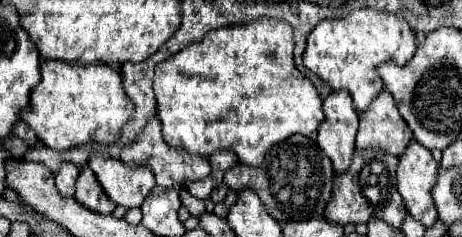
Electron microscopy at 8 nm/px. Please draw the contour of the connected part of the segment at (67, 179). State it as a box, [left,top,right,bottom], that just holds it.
[55,162,79,198]

